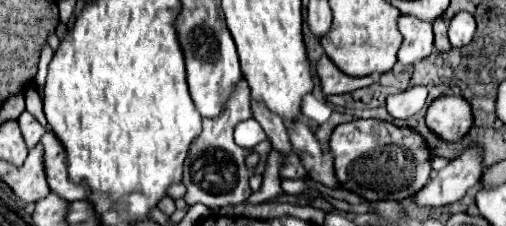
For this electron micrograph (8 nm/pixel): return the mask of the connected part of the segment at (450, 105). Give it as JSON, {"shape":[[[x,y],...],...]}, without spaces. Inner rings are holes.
{"shape":[[[460,94],[440,96],[428,106],[426,124],[444,140],[460,140],[474,124],[472,106]]]}

